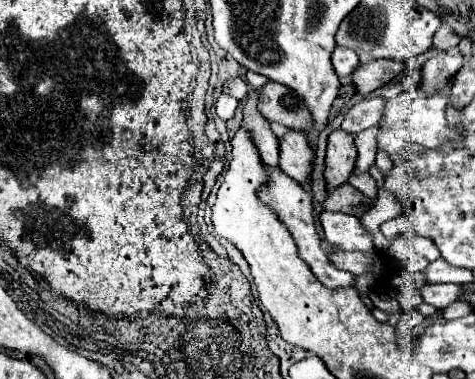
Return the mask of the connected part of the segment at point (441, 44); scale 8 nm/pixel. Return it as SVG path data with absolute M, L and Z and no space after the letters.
M441 25L433 37L433 47L439 51L451 51L459 45L459 35L451 29L447 29L447 25Z

